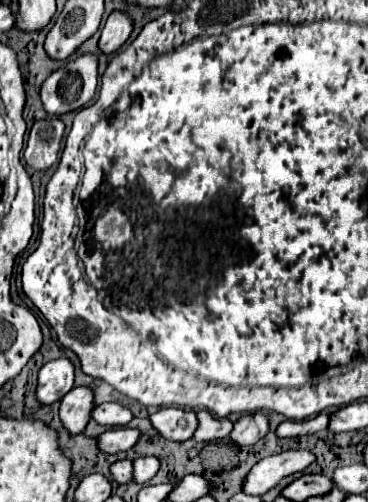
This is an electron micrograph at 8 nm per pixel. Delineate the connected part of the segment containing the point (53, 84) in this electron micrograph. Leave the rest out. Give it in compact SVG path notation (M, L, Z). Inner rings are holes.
M82 54L52 72L42 84L42 104L48 114L64 114L84 108L96 94L98 56Z

